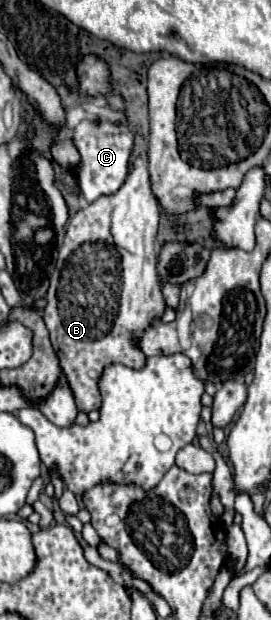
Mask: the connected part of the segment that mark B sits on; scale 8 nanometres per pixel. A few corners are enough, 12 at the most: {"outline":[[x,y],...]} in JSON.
{"outline":[[148,156],[68,224],[42,316],[80,412],[166,308]]}

